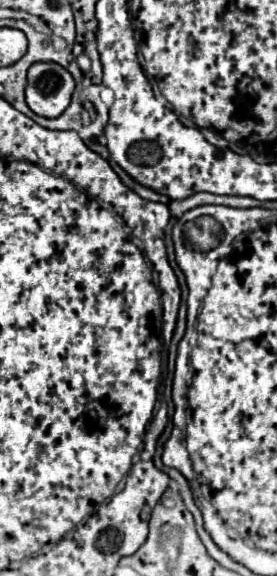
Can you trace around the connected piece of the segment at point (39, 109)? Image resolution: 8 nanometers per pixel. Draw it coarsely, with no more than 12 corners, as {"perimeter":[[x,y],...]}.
{"perimeter":[[56,62],[28,70],[26,102],[46,118],[60,116],[74,78]]}

